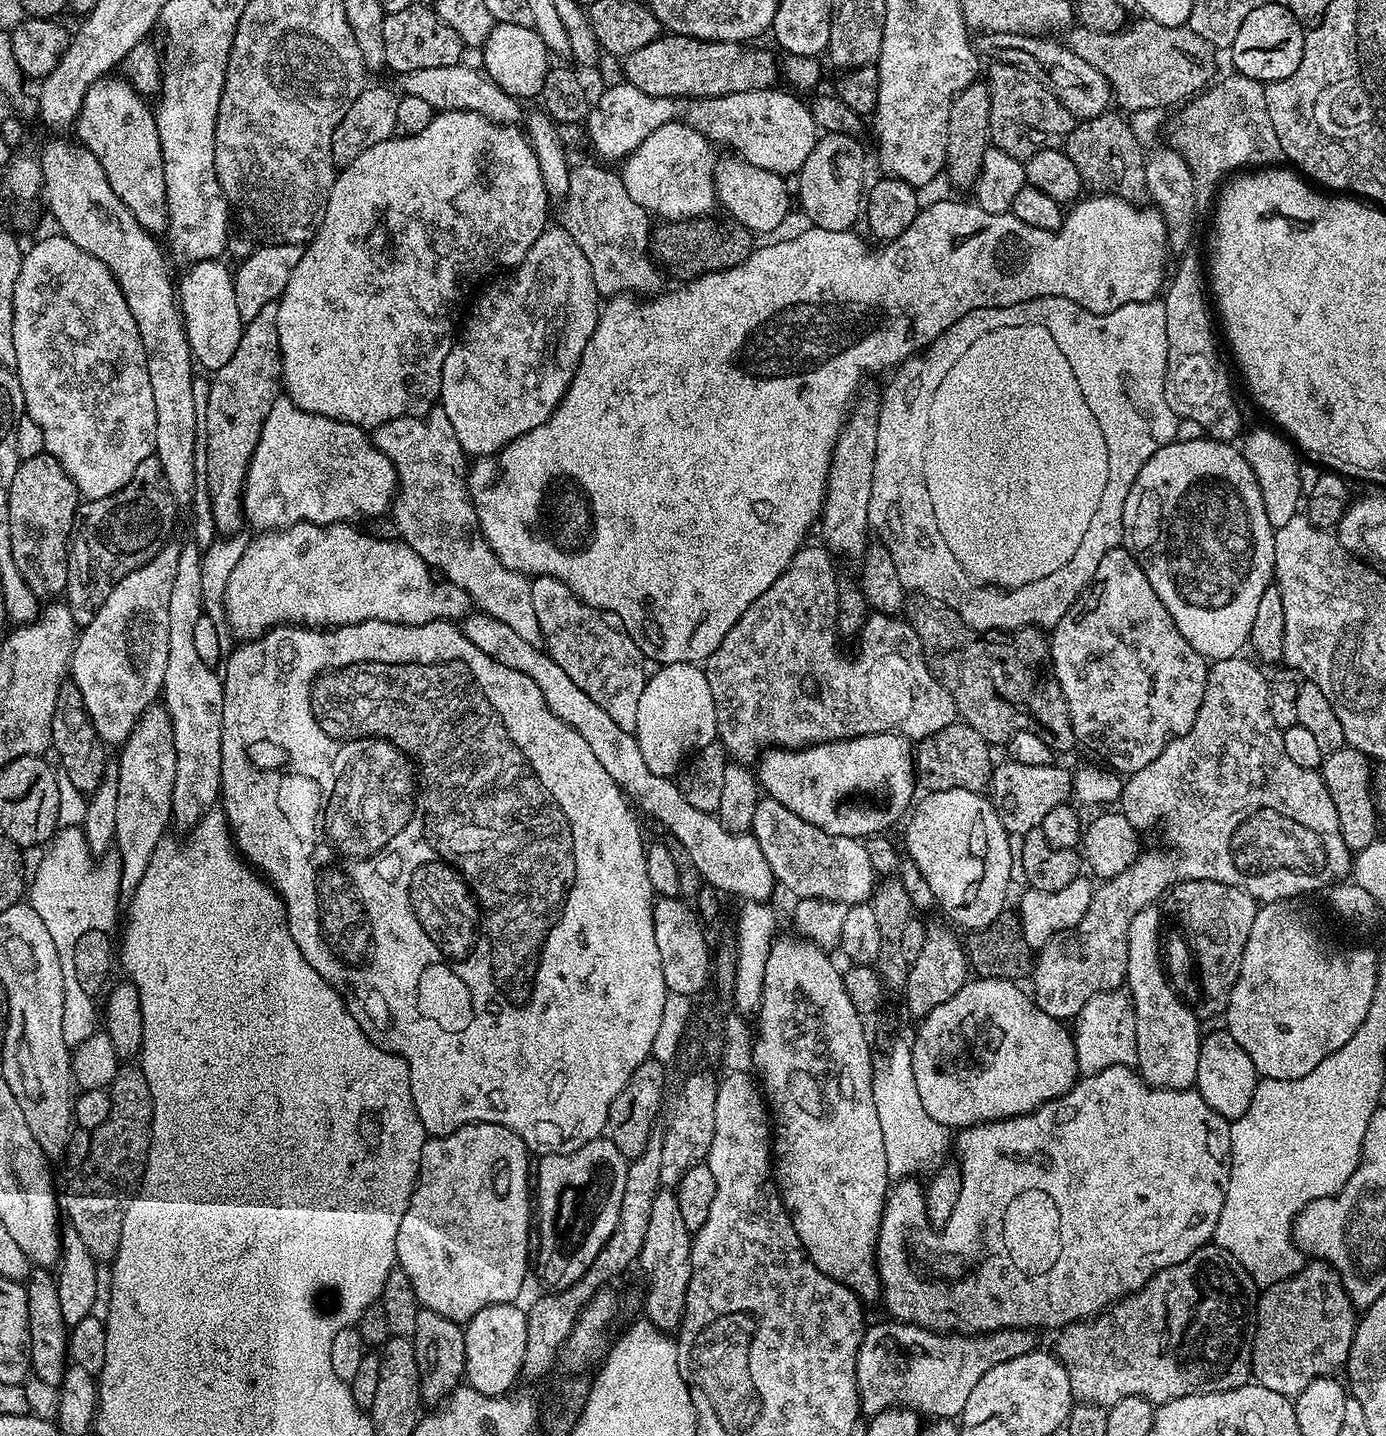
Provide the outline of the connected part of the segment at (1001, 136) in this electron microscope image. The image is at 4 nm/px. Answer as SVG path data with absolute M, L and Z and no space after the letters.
M999 62L989 65L986 68L986 83L990 94L991 143L1021 162L1029 160L1038 150L1064 145L1078 123L1077 117L1072 116L1060 99L1045 84L1038 82L1038 78L1026 74L1026 70Z

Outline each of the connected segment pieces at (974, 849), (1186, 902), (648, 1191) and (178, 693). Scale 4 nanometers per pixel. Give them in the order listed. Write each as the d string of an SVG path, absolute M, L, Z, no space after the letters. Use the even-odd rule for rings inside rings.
M942 790L941 792L930 792L923 797L925 800L915 805L911 809L910 815L907 817L908 825L904 828L904 848L907 859L914 862L921 870L922 877L926 878L927 885L930 886L931 893L938 908L945 912L953 925L961 924L964 930L975 930L986 926L990 922L994 922L994 918L998 918L998 914L1005 911L1006 904L1004 899L1008 896L1008 883L1012 880L1012 868L1014 872L1014 844L1011 844L1010 833L1002 826L1002 822L998 818L998 814L994 810L991 799L987 795L971 792L970 790Z
M1183 880L1171 889L1170 900L1184 908L1184 932L1200 971L1200 988L1204 991L1204 1008L1210 1015L1227 1013L1230 994L1242 970L1242 954L1250 926L1254 926L1258 902L1238 886L1226 886L1209 880Z
M663 1127L653 1128L650 1134L650 1142L646 1142L646 1150L638 1154L638 1158L628 1161L626 1170L626 1187L622 1190L622 1210L618 1214L618 1226L614 1226L614 1234L606 1242L602 1250L598 1250L598 1258L574 1282L574 1286L566 1286L566 1290L557 1292L549 1291L548 1296L540 1296L533 1302L532 1308L527 1309L528 1321L526 1322L526 1354L524 1365L520 1371L521 1377L526 1381L540 1380L556 1362L556 1355L562 1352L566 1341L580 1316L580 1312L592 1300L595 1292L605 1287L607 1280L620 1276L628 1267L635 1265L640 1258L640 1251L646 1242L646 1230L650 1227L650 1213L654 1206L654 1198L662 1185L662 1138Z
M193 542L180 544L180 557L178 558L178 571L174 578L174 586L170 589L170 650L166 654L166 678L162 689L162 703L168 712L170 722L174 726L174 754L176 755L176 769L174 770L174 798L172 799L172 824L175 827L190 830L202 819L207 812L213 811L212 804L221 799L220 783L222 782L222 706L224 705L224 682L221 673L216 668L208 668L206 662L196 652L194 647L194 626L198 618L204 615L204 599L202 598L202 550Z

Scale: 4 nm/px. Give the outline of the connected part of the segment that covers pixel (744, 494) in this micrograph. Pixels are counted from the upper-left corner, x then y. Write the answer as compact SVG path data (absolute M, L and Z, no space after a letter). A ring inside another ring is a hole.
M1092 194L1087 198L1081 199L1071 209L1073 212L1069 211L1065 215L1062 226L1058 230L1026 226L1026 222L1021 222L1019 218L1014 218L1011 212L990 214L986 210L979 208L974 202L963 204L962 201L956 200L956 198L949 198L929 208L921 208L919 214L914 218L914 222L910 222L910 230L906 230L906 234L902 234L896 240L887 241L883 246L880 246L880 249L872 248L869 252L867 246L864 245L863 238L855 236L857 234L855 231L822 230L821 228L808 226L805 227L805 232L800 232L797 236L790 237L789 240L780 240L777 244L766 245L765 248L757 247L749 254L748 260L738 266L689 279L687 282L681 283L684 285L681 288L674 289L673 292L662 293L663 291L661 291L659 294L653 295L651 299L640 299L632 294L611 297L603 305L600 321L596 324L594 334L590 334L590 342L586 342L586 350L582 350L582 358L578 362L578 370L574 374L574 378L570 382L562 402L554 410L554 414L550 414L550 418L542 426L530 430L525 436L514 438L507 446L495 452L493 456L477 459L471 465L467 475L468 493L471 494L472 504L476 508L478 531L486 538L490 550L494 550L496 557L510 570L522 572L529 578L554 576L562 582L566 582L566 586L570 586L570 590L574 590L574 594L582 602L586 602L595 608L618 614L618 618L622 618L622 626L626 626L630 638L634 638L640 655L644 657L645 661L652 663L653 660L653 665L663 666L665 664L700 664L708 660L710 654L714 654L714 650L718 650L718 646L722 646L722 638L726 638L726 634L730 634L730 630L734 630L734 622L738 622L738 618L742 618L742 614L746 614L748 607L758 598L762 598L762 594L766 594L766 590L770 590L770 586L774 586L776 579L788 569L794 554L799 548L803 548L809 539L808 531L814 528L814 525L819 521L820 511L824 508L824 495L826 494L826 482L828 481L828 471L831 466L832 451L845 424L846 413L861 391L862 383L860 384L860 379L863 378L864 371L880 372L883 368L890 367L889 369L891 369L893 366L903 364L904 361L909 360L917 352L923 352L943 332L950 330L950 326L954 326L954 322L958 322L958 318L962 318L967 312L973 312L979 308L999 308L1003 310L1006 306L1014 306L1034 298L1061 296L1091 312L1113 312L1118 310L1118 306L1126 306L1130 302L1155 300L1161 295L1162 289L1166 284L1164 267L1168 264L1170 249L1168 247L1168 231L1159 211L1152 206L1139 208L1137 205L1126 202L1122 198L1107 194Z

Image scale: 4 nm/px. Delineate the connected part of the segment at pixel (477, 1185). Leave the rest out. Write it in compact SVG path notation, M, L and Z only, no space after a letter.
M463 1124L448 1136L434 1136L425 1139L422 1146L422 1162L420 1176L416 1179L416 1188L412 1191L410 1206L406 1206L406 1214L402 1214L402 1226L398 1226L396 1239L396 1262L399 1268L410 1278L410 1286L414 1286L414 1294L421 1308L434 1310L434 1314L442 1314L442 1318L450 1318L455 1324L467 1324L478 1310L495 1304L510 1304L517 1299L516 1295L524 1288L524 1279L530 1276L530 1248L528 1252L528 1223L533 1223L534 1208L530 1203L530 1153L524 1144L506 1126L497 1124Z

